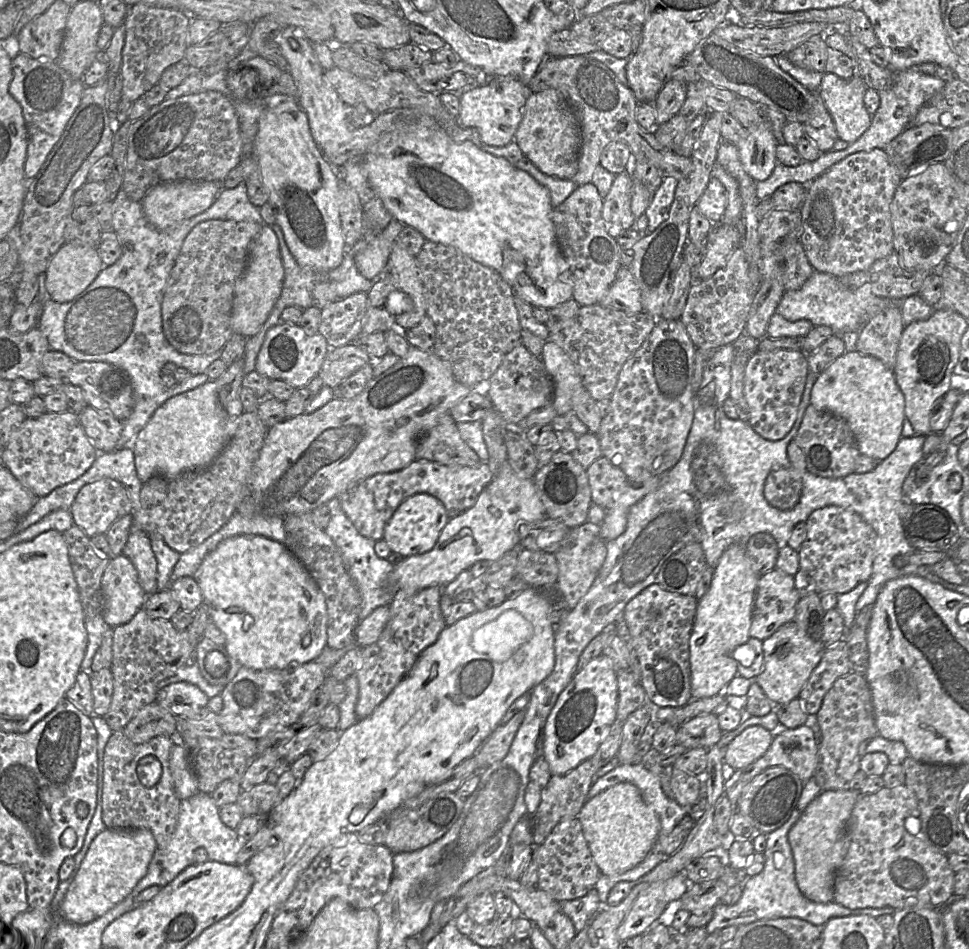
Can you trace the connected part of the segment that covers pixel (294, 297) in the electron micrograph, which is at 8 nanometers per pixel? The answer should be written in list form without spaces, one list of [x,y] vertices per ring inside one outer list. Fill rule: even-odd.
[[[274,224],[271,228],[276,234],[279,242],[280,254],[284,267],[284,282],[281,294],[266,322],[263,324],[263,331],[268,331],[270,328],[280,323],[281,314],[287,307],[297,307],[302,310],[306,310],[310,307],[323,309],[329,303],[341,301],[355,293],[368,293],[371,290],[375,280],[365,278],[358,271],[354,261],[354,257],[366,248],[368,242],[365,239],[361,239],[353,247],[347,247],[347,252],[345,253],[343,262],[339,267],[328,273],[318,273],[298,264],[285,242],[284,234],[279,225]]]

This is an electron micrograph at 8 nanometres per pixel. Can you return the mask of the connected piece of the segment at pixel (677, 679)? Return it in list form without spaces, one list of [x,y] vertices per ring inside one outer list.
[[[651,584],[626,605],[623,616],[633,638],[641,668],[641,684],[651,706],[682,707],[692,700],[690,636],[698,599]]]

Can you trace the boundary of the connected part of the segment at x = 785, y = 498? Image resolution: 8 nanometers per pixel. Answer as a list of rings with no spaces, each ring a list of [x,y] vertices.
[[[795,440],[788,444],[787,455],[791,466],[771,471],[764,486],[765,498],[780,510],[791,510],[798,504],[803,490],[802,478],[807,471],[804,453]]]

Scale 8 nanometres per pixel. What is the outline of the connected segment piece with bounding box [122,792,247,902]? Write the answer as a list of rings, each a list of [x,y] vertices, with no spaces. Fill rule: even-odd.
[[[198,792],[190,798],[181,800],[179,817],[173,837],[164,849],[156,849],[152,860],[148,866],[146,875],[136,884],[133,890],[122,900],[125,901],[130,895],[134,898],[145,888],[152,885],[164,887],[174,880],[185,868],[194,864],[194,851],[198,847],[204,847],[207,851],[209,860],[226,864],[236,864],[237,855],[247,841],[237,834],[237,831],[227,827],[219,815],[219,807],[215,804],[211,794]]]

